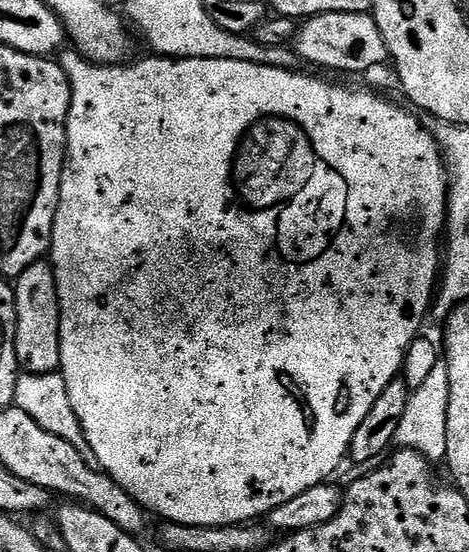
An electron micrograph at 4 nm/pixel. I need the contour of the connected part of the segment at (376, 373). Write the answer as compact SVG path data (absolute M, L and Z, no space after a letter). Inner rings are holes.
M69 52L69 54L68 54L68 55L66 55L66 56L65 56L65 58L62 58L62 65L63 65L63 68L64 68L64 71L65 71L65 72L66 72L66 74L67 74L67 76L68 76L68 78L69 78L69 79L70 79L70 81L71 81L71 84L72 84L72 112L71 112L71 115L70 115L70 121L69 121L69 124L68 124L68 157L67 157L67 158L65 158L65 160L64 160L64 175L63 175L63 176L62 176L62 180L61 180L61 181L60 181L60 199L59 199L59 200L58 200L58 212L57 212L57 213L56 213L56 219L55 219L55 220L54 220L54 232L53 232L53 233L52 233L52 248L51 248L51 251L50 251L50 261L51 261L51 264L52 264L52 268L53 268L53 270L55 270L55 271L56 271L56 287L57 287L57 288L58 288L58 296L59 296L59 297L60 297L60 369L59 369L59 373L61 373L61 374L63 374L63 376L64 376L64 379L65 379L65 380L66 380L66 392L70 392L70 405L72 405L72 407L74 407L74 416L78 416L78 424L79 424L79 425L80 425L80 427L81 427L81 428L82 428L82 432L83 432L83 433L84 433L84 435L85 435L85 436L86 436L86 440L87 440L87 441L88 441L88 443L89 443L89 444L90 444L90 448L91 448L91 449L92 449L92 451L93 451L93 452L94 452L94 456L95 456L95 457L96 457L96 466L97 466L97 467L99 467L99 469L101 469L101 470L103 470L103 471L104 471L104 473L106 473L106 474L109 474L109 476L110 476L110 477L112 477L112 479L113 479L113 480L114 480L114 481L115 481L115 482L117 482L117 483L118 483L118 484L122 484L122 488L126 488L126 492L130 492L130 496L134 496L134 500L135 500L135 501L136 501L136 503L137 503L137 504L138 504L138 505L139 505L139 506L143 506L143 507L144 507L144 509L145 509L145 511L148 511L148 512L151 512L151 513L152 513L152 514L153 514L153 515L155 515L155 514L154 514L154 513L156 513L156 514L161 514L161 515L160 515L160 516L159 516L159 517L160 517L160 518L161 518L161 519L164 519L164 520L167 520L167 521L170 521L170 522L177 522L177 523L178 523L178 524L186 524L186 525L187 525L187 526L239 526L239 525L241 525L241 524L248 524L248 523L251 523L251 522L252 522L252 521L253 521L253 520L260 520L260 519L263 519L263 518L264 518L264 517L265 517L265 516L266 516L266 515L267 515L267 514L269 514L269 512L271 512L271 511L272 511L272 510L273 510L273 509L274 509L274 508L278 508L278 504L286 504L286 500L294 500L294 496L302 496L302 492L306 492L306 488L314 488L314 487L315 487L315 486L317 486L317 485L318 485L318 484L322 484L322 483L323 483L323 482L326 482L326 481L329 481L329 479L331 479L331 478L332 478L332 477L333 477L333 476L332 476L332 475L331 475L331 474L332 474L332 473L334 473L334 472L335 472L335 470L336 470L336 469L337 469L337 470L336 470L336 472L335 472L335 474L336 474L336 473L337 473L337 471L339 471L339 470L340 470L340 469L341 469L341 467L343 467L343 466L344 466L344 465L345 465L345 462L346 462L346 459L347 459L347 458L348 458L348 457L349 457L349 454L350 454L350 451L351 451L351 448L352 448L352 441L353 441L353 440L354 440L354 432L358 432L358 424L362 424L362 420L366 420L366 416L367 416L367 415L368 415L368 414L369 414L369 412L370 412L370 408L374 408L374 400L378 400L378 396L382 396L382 392L386 392L386 388L387 388L387 387L388 387L388 386L389 386L389 385L390 385L390 383L392 383L392 382L394 382L394 381L397 381L397 378L398 378L398 375L399 375L399 374L400 374L400 373L401 373L401 371L403 371L403 368L404 368L404 357L405 357L405 356L406 356L406 352L407 352L407 351L408 351L408 349L409 349L409 348L410 348L410 344L411 344L411 343L412 343L412 341L414 341L414 339L415 339L415 338L419 338L419 337L421 337L421 334L422 334L422 330L420 330L420 325L422 325L422 324L423 324L423 322L424 322L424 317L426 317L426 316L427 316L427 318L428 318L428 317L429 317L429 314L430 314L430 311L431 311L431 310L432 310L432 309L433 309L433 305L434 305L434 291L435 291L435 290L436 290L436 289L437 289L437 286L438 286L438 275L439 275L439 274L440 274L440 273L441 273L441 270L442 270L442 246L441 246L441 243L440 243L440 246L439 246L439 244L438 244L438 243L436 243L436 241L438 241L438 240L439 240L439 238L440 238L440 241L441 241L441 238L442 238L442 235L443 235L443 234L444 234L444 233L445 233L445 230L446 230L446 223L447 223L447 220L448 220L448 172L447 172L447 168L446 168L446 166L445 166L445 165L444 165L444 155L443 155L443 154L442 154L442 153L441 153L441 145L440 145L440 144L439 144L439 143L437 143L437 142L436 142L436 140L435 140L435 138L434 138L434 136L433 136L433 135L432 135L432 134L431 134L431 133L430 133L430 131L428 131L428 130L427 130L427 129L426 129L426 128L425 128L425 127L424 127L424 123L423 123L423 121L421 121L421 119L420 119L420 118L419 118L419 117L418 117L418 118L417 118L417 119L416 119L416 118L415 118L415 116L416 116L416 117L417 117L417 115L416 115L416 114L415 114L415 113L413 113L413 111L412 111L412 110L411 110L411 109L408 109L408 110L409 110L409 111L408 111L408 110L403 110L403 108L402 108L402 107L400 107L400 106L395 106L395 104L394 104L394 103L392 103L392 102L387 102L387 100L386 100L386 99L384 99L384 98L379 98L379 96L378 96L378 95L376 95L376 94L375 94L375 92L374 92L374 91L372 91L372 90L351 90L351 88L350 88L350 87L348 87L348 86L335 86L335 84L334 84L334 83L332 83L332 82L323 82L323 80L322 80L322 79L320 79L320 78L311 78L311 76L310 76L310 75L308 75L308 74L295 74L295 72L294 72L294 71L292 71L292 70L283 70L283 68L282 68L282 67L280 67L280 66L263 66L263 64L264 64L264 62L263 62L263 61L260 61L260 60L259 60L259 61L256 61L256 62L243 62L243 61L242 61L242 60L210 60L210 59L209 59L209 58L165 58L165 57L163 57L163 56L148 56L148 57L152 57L152 58L144 58L144 59L142 59L142 60L141 60L141 62L136 62L136 61L137 61L137 60L132 60L132 61L129 61L129 62L128 62L128 63L127 63L127 64L121 64L121 65L119 65L119 66L101 66L101 65L99 65L99 64L97 64L97 63L94 63L94 62L89 62L89 61L87 61L87 60L82 60L82 59L81 59L81 57L80 57L80 55L79 55L79 54L77 54L77 53L75 53L75 52Z

